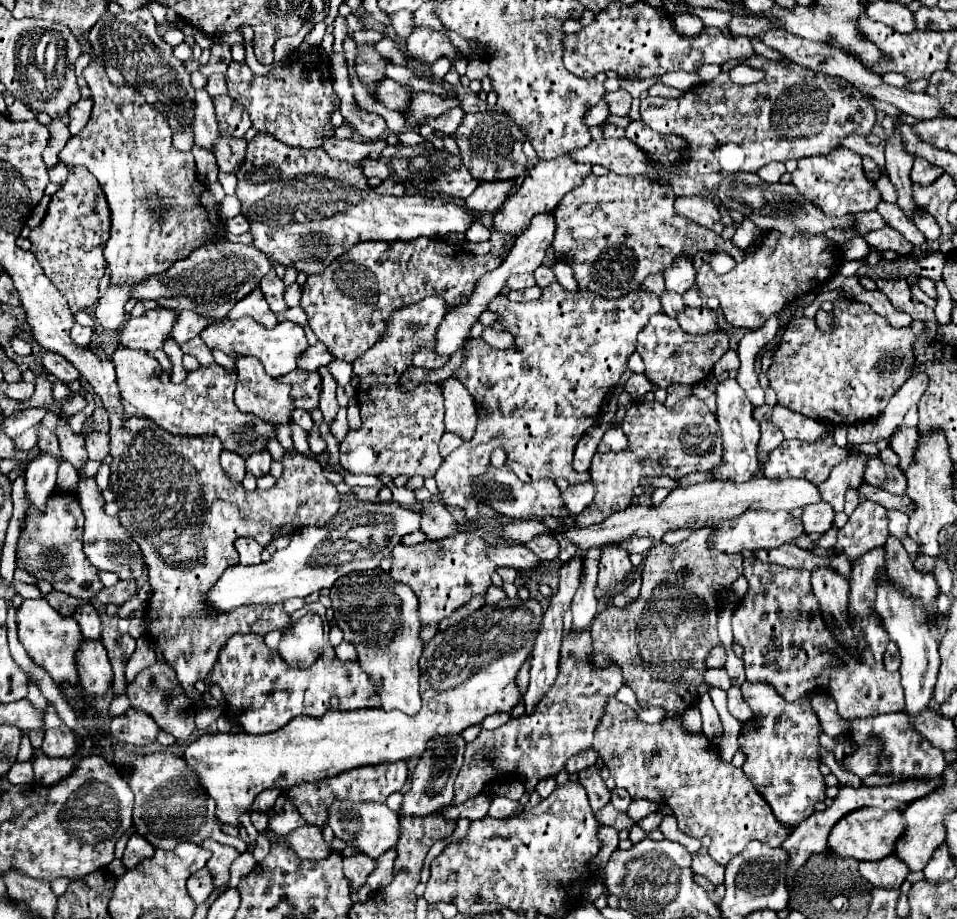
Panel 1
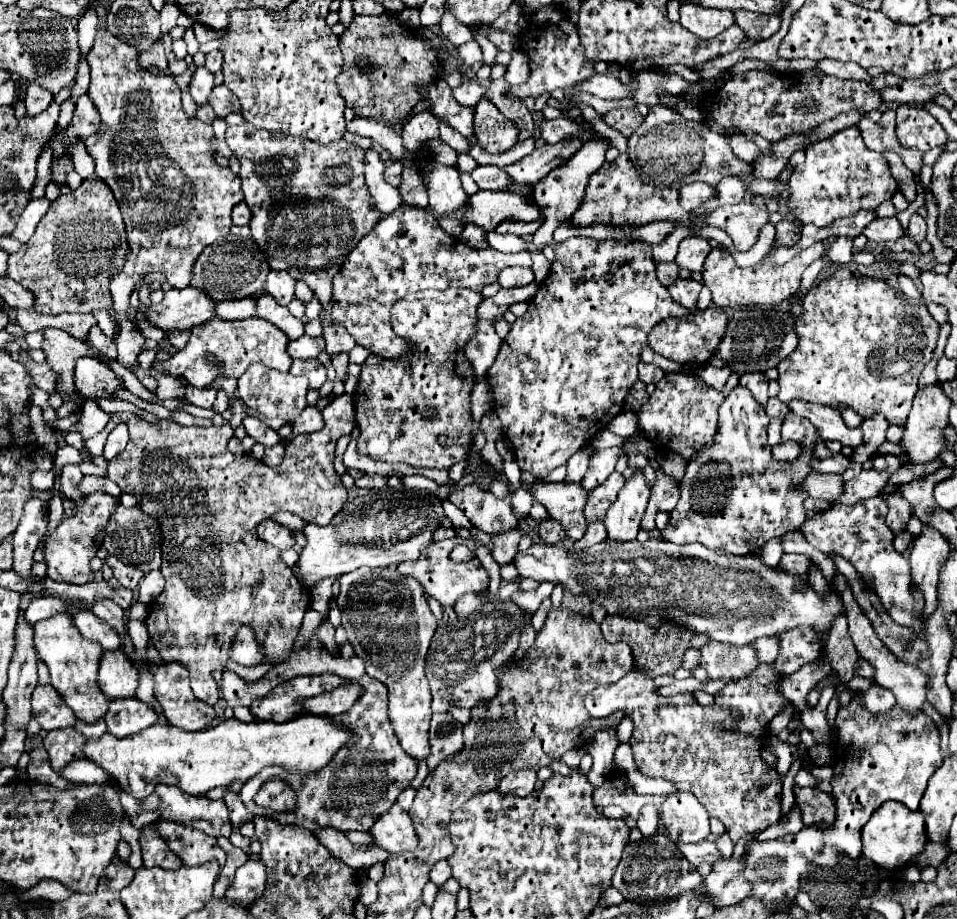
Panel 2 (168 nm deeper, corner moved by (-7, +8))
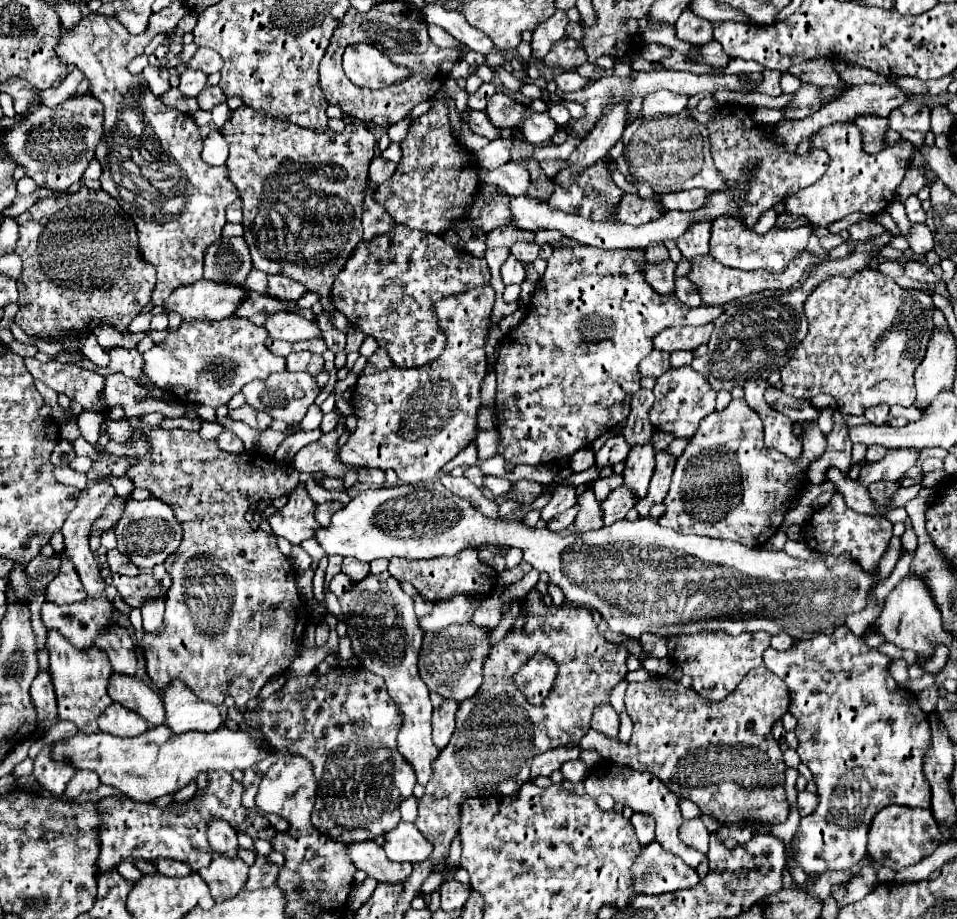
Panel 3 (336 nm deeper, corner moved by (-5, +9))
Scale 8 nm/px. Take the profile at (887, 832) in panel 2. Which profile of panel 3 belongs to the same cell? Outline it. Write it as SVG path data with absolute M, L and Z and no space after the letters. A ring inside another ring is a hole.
M889 805L883 807L869 825L869 843L867 851L869 855L893 871L901 871L909 865L915 865L923 857L931 855L941 843L941 833L937 829L937 821L933 819L933 813L929 809L911 809L911 807L899 807Z

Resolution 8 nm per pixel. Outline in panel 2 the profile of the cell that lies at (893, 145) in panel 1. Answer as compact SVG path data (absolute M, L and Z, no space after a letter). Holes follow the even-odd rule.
M913 214L911 216L911 224L909 224L909 230L907 230L907 236L913 244L919 244L925 240L925 234L927 234L927 224L925 224L925 218L921 218L919 214Z

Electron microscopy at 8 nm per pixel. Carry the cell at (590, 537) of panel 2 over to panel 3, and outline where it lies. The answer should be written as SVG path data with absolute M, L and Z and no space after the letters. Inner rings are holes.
M623 487L615 489L603 503L601 503L601 511L603 511L603 527L613 525L617 519L623 519L629 509L633 507L631 503L631 495L627 495L623 491Z

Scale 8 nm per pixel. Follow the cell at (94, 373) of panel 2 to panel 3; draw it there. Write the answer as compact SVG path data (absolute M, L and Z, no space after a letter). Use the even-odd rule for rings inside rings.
M123 373L105 375L105 387L101 391L101 407L113 409L123 407L127 417L141 417L147 413L163 413L165 417L183 417L185 405L183 403L167 403L163 399L151 397L147 389L137 385L133 379L125 377Z

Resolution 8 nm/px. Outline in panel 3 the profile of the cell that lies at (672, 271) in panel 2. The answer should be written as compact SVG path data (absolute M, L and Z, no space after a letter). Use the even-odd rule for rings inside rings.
M655 243L655 245L651 245L649 249L647 249L647 261L651 261L651 263L661 263L661 261L667 261L669 259L669 251L665 249L665 245L661 243Z

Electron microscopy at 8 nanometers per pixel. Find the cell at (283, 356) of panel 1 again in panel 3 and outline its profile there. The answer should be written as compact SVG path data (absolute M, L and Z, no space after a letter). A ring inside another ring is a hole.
M229 315L221 321L211 323L181 323L177 333L169 333L165 343L155 345L151 351L143 353L145 359L145 375L163 391L179 397L181 401L189 403L203 403L213 409L219 405L225 405L235 393L241 391L241 387L253 379L267 379L271 373L285 371L285 359L273 355L265 341L267 341L267 329L251 323L249 319L241 319L237 315Z

